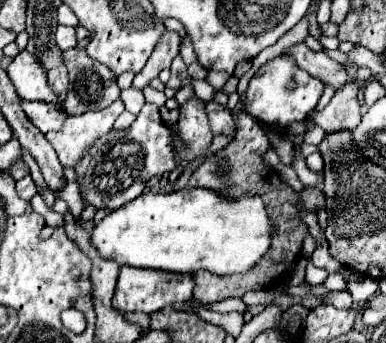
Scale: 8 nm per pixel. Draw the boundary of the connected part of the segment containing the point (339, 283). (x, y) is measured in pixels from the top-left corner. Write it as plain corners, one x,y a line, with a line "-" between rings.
330,273
328,279
324,281
324,285
326,285
330,291
348,291
346,279
344,279
342,273

